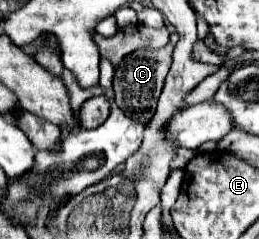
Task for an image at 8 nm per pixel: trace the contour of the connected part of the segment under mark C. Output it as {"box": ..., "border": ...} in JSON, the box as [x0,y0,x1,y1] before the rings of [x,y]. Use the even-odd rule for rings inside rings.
{"box":[114,44,174,122],"border":[[[172,44],[160,50],[138,50],[126,56],[126,60],[122,60],[120,68],[114,72],[114,100],[118,108],[126,112],[126,116],[142,122],[148,122],[154,116],[156,102],[164,86],[164,78],[172,64],[172,50],[174,50]]]}

